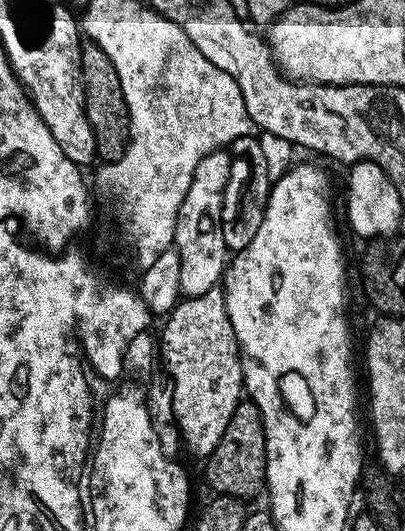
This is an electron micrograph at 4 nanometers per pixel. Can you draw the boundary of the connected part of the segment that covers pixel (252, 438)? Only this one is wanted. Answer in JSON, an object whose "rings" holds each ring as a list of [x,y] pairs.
{"rings":[[[240,401],[237,409],[233,409],[233,417],[229,417],[229,425],[225,425],[221,441],[217,441],[217,449],[206,456],[205,463],[207,483],[215,490],[216,496],[228,495],[250,501],[264,494],[267,486],[267,442],[263,418],[255,403]]]}

